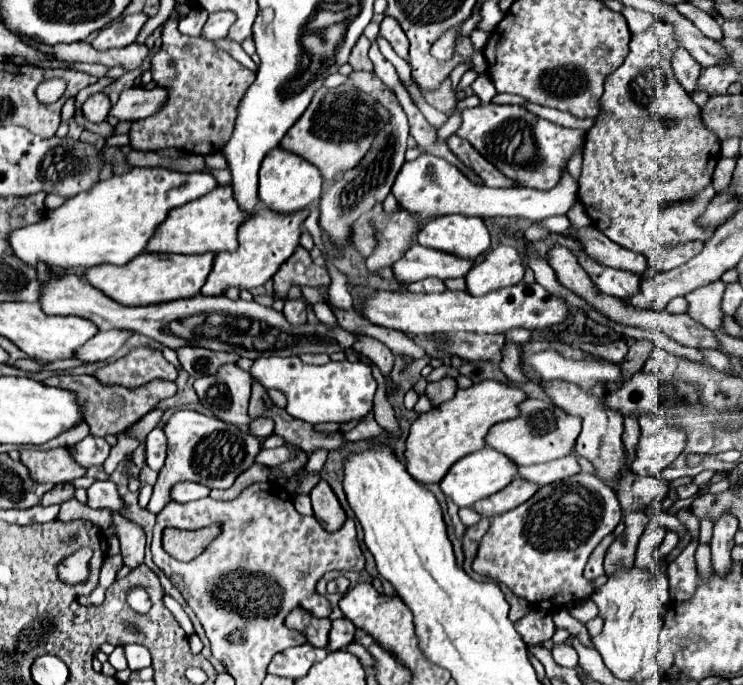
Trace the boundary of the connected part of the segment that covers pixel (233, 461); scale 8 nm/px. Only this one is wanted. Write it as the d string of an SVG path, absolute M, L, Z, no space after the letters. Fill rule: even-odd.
M192 410L174 413L163 426L163 432L167 436L167 460L159 472L159 480L147 504L147 510L153 514L159 514L163 510L163 504L171 500L171 486L181 480L199 482L209 488L231 488L235 478L253 464L253 458L261 450L259 438L241 432L235 426L217 420L215 416L207 416ZM217 456L219 456L219 464L217 464Z

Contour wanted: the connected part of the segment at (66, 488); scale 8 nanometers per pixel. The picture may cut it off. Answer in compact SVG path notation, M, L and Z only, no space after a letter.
M57 484L53 490L49 490L49 492L45 492L43 494L43 498L41 498L41 506L51 506L51 504L61 504L61 502L65 502L65 500L69 500L69 498L73 498L73 486L71 484Z

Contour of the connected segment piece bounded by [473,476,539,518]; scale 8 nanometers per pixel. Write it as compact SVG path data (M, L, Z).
M517 476L507 488L503 488L501 492L489 496L489 498L483 498L479 500L473 508L485 516L485 518L491 518L491 516L497 516L497 514L503 514L507 510L513 510L515 506L523 504L527 498L531 498L535 492L539 490L539 486L535 482L529 482L529 480L523 480L521 476Z

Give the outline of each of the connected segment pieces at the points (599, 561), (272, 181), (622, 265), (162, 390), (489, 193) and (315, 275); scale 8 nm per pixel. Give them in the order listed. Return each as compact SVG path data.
M609 534L609 536L607 536L607 538L605 538L605 540L591 552L589 562L587 562L587 566L585 566L585 578L595 580L597 576L603 574L603 558L605 558L605 552L607 552L607 548L611 546L613 540L615 540L615 536Z
M279 146L273 148L261 164L261 170L259 170L259 200L275 212L303 210L311 202L319 200L321 188L323 188L323 176L319 172L319 168L313 166L311 162L307 162L305 158L301 158L293 152L287 152Z
M589 224L577 232L577 238L585 246L585 252L595 258L597 262L619 268L619 270L629 270L635 274L643 274L647 270L647 260L635 252L629 252L615 242L611 242L597 226Z
M53 376L45 380L47 386L59 386L67 388L69 392L79 398L81 406L85 408L85 422L91 428L93 436L107 436L107 434L117 434L119 430L125 430L139 422L147 412L151 412L161 400L175 396L177 386L175 382L165 382L165 380L153 380L147 386L141 386L137 390L127 390L121 386L101 386L93 376Z
M421 154L417 160L407 162L397 176L397 190L393 186L391 192L397 198L399 206L403 206L409 214L417 214L419 220L447 214L463 214L483 218L513 216L539 222L555 214L567 214L567 210L577 202L577 184L569 172L565 172L563 180L553 190L547 192L533 188L489 188L471 182L457 166L433 154Z
M299 246L295 250L295 256L287 260L287 264L281 264L279 272L273 276L273 296L283 300L291 286L313 286L313 288L327 288L331 282L325 268L315 266L309 252Z

